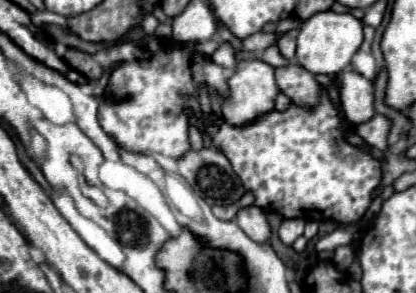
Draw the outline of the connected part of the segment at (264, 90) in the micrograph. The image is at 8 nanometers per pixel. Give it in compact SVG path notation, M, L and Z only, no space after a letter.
M263 59L239 61L235 67L235 73L227 79L227 87L229 87L229 93L221 99L221 113L225 121L229 121L231 125L245 125L253 121L253 117L273 109L275 97L279 91L275 83L275 67L271 67Z

